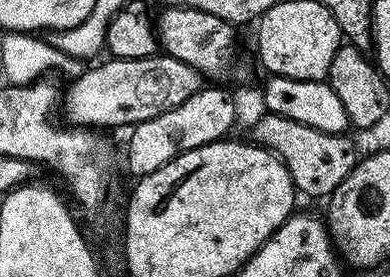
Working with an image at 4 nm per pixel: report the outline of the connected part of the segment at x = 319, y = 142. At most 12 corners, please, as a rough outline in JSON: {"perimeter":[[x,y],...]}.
{"perimeter":[[268,111],[252,140],[277,154],[298,194],[328,198],[357,166],[340,133]]}

